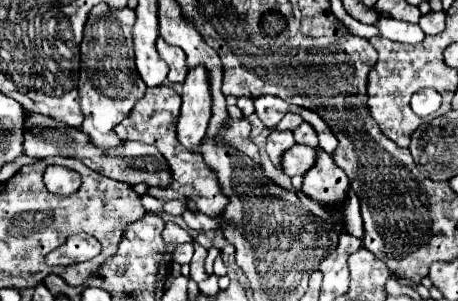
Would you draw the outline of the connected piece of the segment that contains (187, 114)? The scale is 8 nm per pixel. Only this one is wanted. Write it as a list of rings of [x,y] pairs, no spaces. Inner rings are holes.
[[[195,66],[187,72],[183,82],[183,106],[177,124],[179,142],[195,150],[207,134],[207,126],[211,120],[211,92],[209,92],[209,78],[205,66]]]

